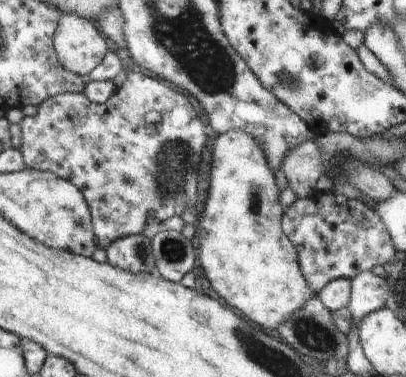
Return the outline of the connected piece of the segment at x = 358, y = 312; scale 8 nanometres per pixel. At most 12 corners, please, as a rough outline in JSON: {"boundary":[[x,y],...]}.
{"boundary":[[362,271],[350,279],[347,309],[358,321],[385,306],[387,282]]}

